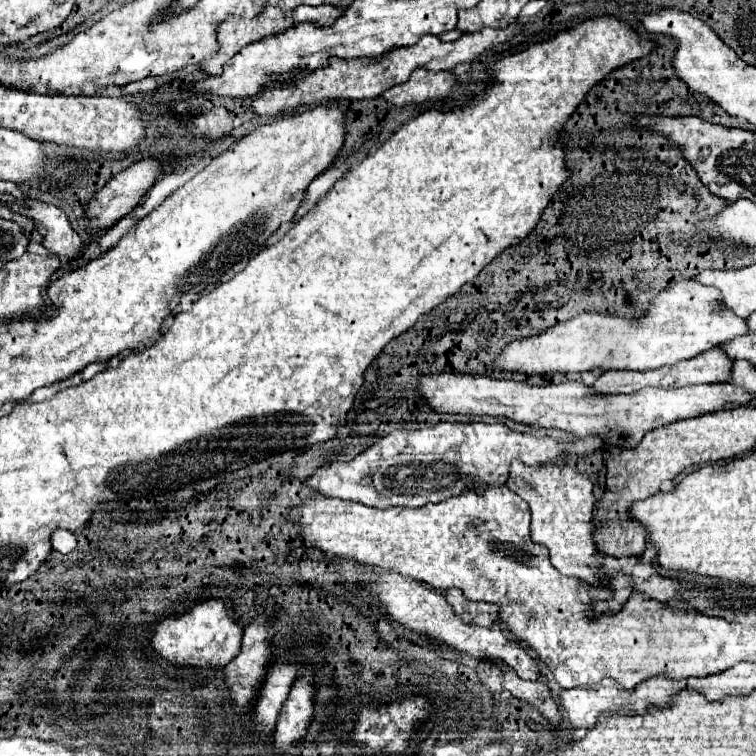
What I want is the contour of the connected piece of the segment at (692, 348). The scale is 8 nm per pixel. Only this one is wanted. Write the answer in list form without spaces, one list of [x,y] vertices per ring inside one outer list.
[[[681,280],[655,296],[647,316],[639,322],[603,314],[579,314],[539,336],[511,342],[493,362],[503,370],[527,376],[551,376],[555,372],[577,374],[593,368],[651,370],[695,358],[697,354],[743,334],[747,334],[747,322],[725,306],[717,288],[705,286],[697,280]]]

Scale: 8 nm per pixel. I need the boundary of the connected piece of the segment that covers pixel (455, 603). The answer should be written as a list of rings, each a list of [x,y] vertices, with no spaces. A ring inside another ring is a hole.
[[[457,588],[445,590],[445,598],[447,598],[447,602],[453,606],[455,614],[457,614],[463,622],[477,624],[477,626],[483,626],[483,624],[499,624],[499,628],[505,632],[505,636],[509,636],[513,642],[521,644],[521,640],[501,622],[501,618],[497,618],[497,614],[499,614],[499,606],[497,606],[497,604],[467,600],[467,598],[461,594],[461,590],[457,590]]]

